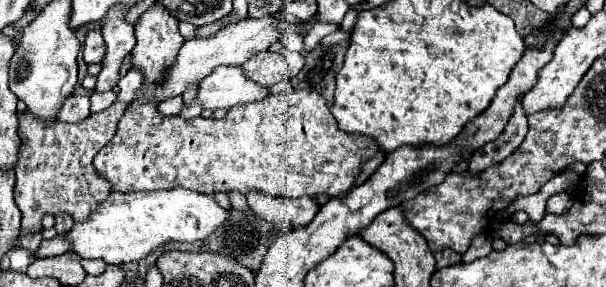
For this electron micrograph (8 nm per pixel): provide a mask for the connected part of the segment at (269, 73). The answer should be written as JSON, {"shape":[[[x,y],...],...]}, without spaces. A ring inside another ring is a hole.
{"shape":[[[262,51],[256,57],[250,57],[250,61],[246,61],[242,65],[242,71],[246,73],[246,77],[250,77],[254,83],[264,85],[264,87],[272,87],[278,81],[290,79],[292,73],[296,75],[304,65],[304,59],[300,53],[272,53],[272,51]]]}

